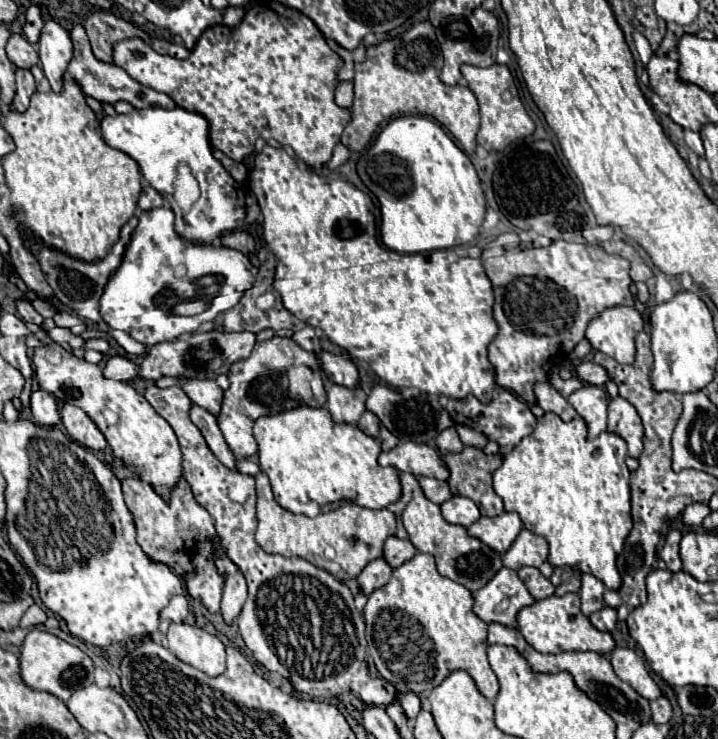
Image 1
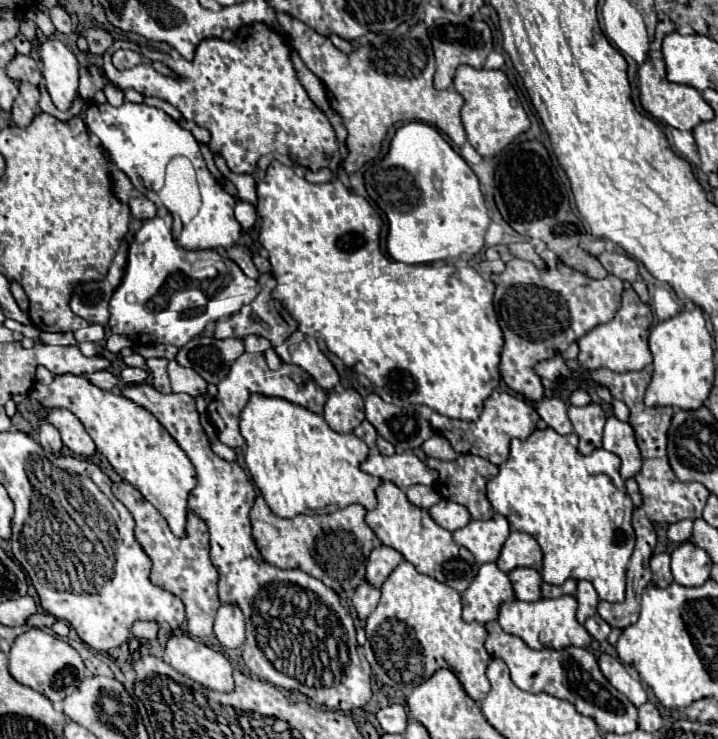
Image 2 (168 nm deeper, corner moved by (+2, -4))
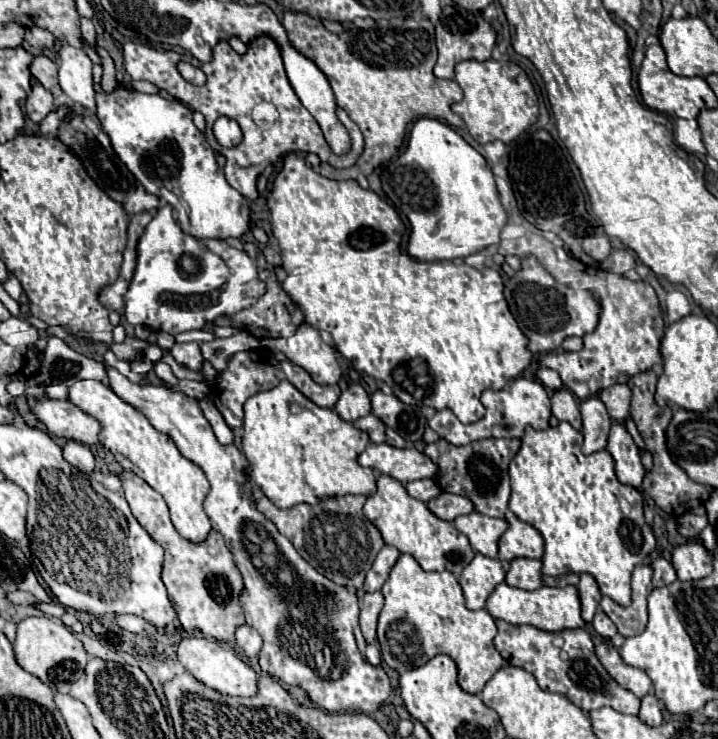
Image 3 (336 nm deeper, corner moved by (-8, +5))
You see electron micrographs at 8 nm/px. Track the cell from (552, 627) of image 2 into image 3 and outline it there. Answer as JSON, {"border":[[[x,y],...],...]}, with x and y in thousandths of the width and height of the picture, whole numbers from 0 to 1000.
{"border":[[[705,788],[694,790],[685,806],[677,815],[677,825],[708,844],[738,844],[744,850],[752,850],[758,855],[783,855],[783,853],[802,853],[816,850],[816,842],[808,834],[808,817],[805,817],[805,796],[802,793],[755,793],[749,798],[724,798],[716,793],[708,793]]]}

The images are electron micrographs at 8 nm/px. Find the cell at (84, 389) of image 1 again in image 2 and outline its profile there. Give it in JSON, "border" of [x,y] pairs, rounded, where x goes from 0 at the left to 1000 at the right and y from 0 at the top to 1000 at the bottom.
{"border":[[[81,507],[70,521],[50,518],[45,526],[42,537],[61,551],[97,553],[117,572],[134,608],[150,621],[159,637],[175,654],[187,656],[228,697],[245,727],[259,727],[262,670],[273,659],[273,637],[259,613],[217,570],[217,564],[212,564],[212,559],[164,532],[131,524],[111,507]]]}

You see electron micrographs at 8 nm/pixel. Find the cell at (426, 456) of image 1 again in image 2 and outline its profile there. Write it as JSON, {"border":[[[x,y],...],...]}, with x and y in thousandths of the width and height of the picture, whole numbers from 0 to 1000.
{"border":[[[518,613],[507,627],[501,627],[501,635],[532,651],[546,651],[557,662],[565,662],[582,654],[604,656],[607,651],[607,637],[596,635],[577,613],[560,613],[546,618]]]}

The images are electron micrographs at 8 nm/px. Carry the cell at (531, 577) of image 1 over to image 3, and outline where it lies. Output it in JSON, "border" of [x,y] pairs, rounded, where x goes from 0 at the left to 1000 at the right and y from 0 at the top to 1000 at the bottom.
{"border":[[[719,755],[710,760],[710,771],[705,777],[705,790],[727,796],[727,798],[747,798],[755,793],[755,760],[738,755]]]}

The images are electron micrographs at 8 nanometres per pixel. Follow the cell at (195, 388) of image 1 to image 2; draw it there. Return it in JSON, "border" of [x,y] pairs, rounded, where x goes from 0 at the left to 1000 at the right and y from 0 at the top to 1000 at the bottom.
{"border":[[[226,467],[226,478],[220,483],[231,483],[234,486],[234,507],[237,507],[237,518],[240,518],[240,529],[242,532],[262,532],[267,537],[276,537],[281,532],[287,532],[290,518],[265,497],[253,497],[245,491],[245,478],[248,472],[240,467]]]}

